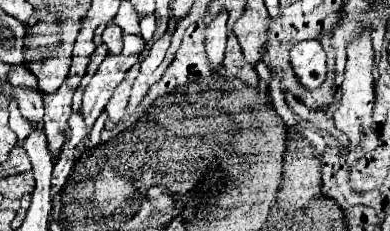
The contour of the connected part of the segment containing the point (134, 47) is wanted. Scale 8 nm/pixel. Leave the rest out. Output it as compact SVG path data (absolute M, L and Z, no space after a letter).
M124 34L124 36L129 35L130 36L130 44L123 44L123 48L122 48L122 54L128 56L128 55L132 55L132 54L138 54L140 55L142 53L142 50L144 50L144 48L146 48L146 42L144 42L144 40L142 40L142 38L140 38L140 36L135 36L135 35L131 35L131 34Z

